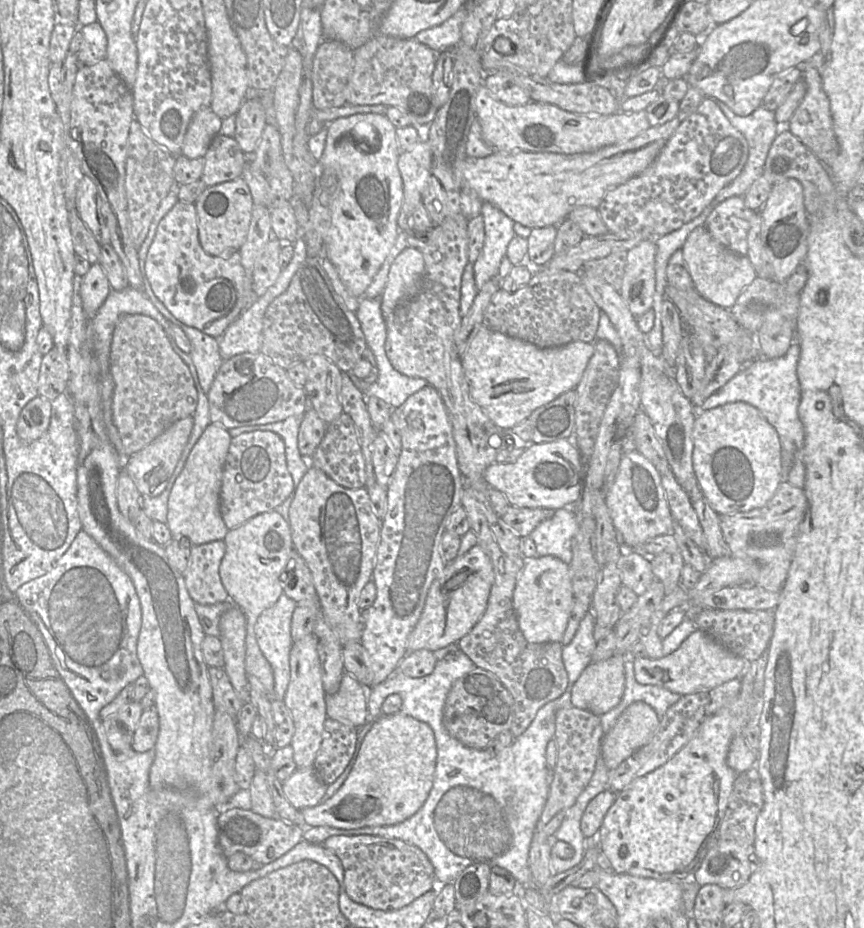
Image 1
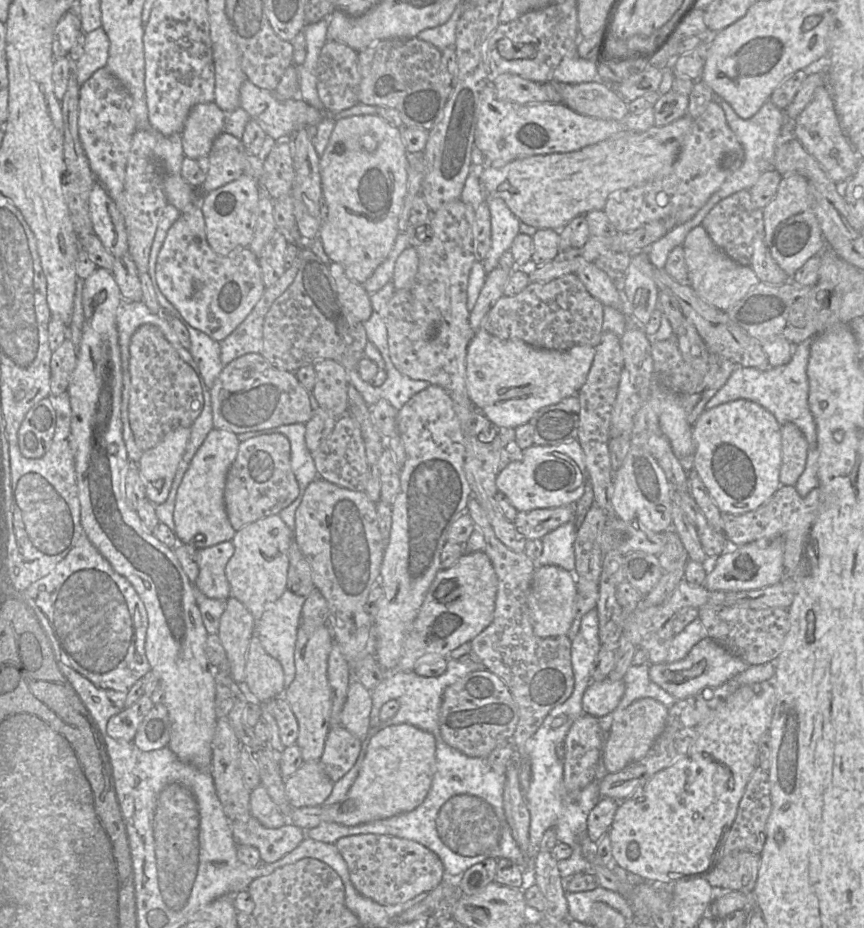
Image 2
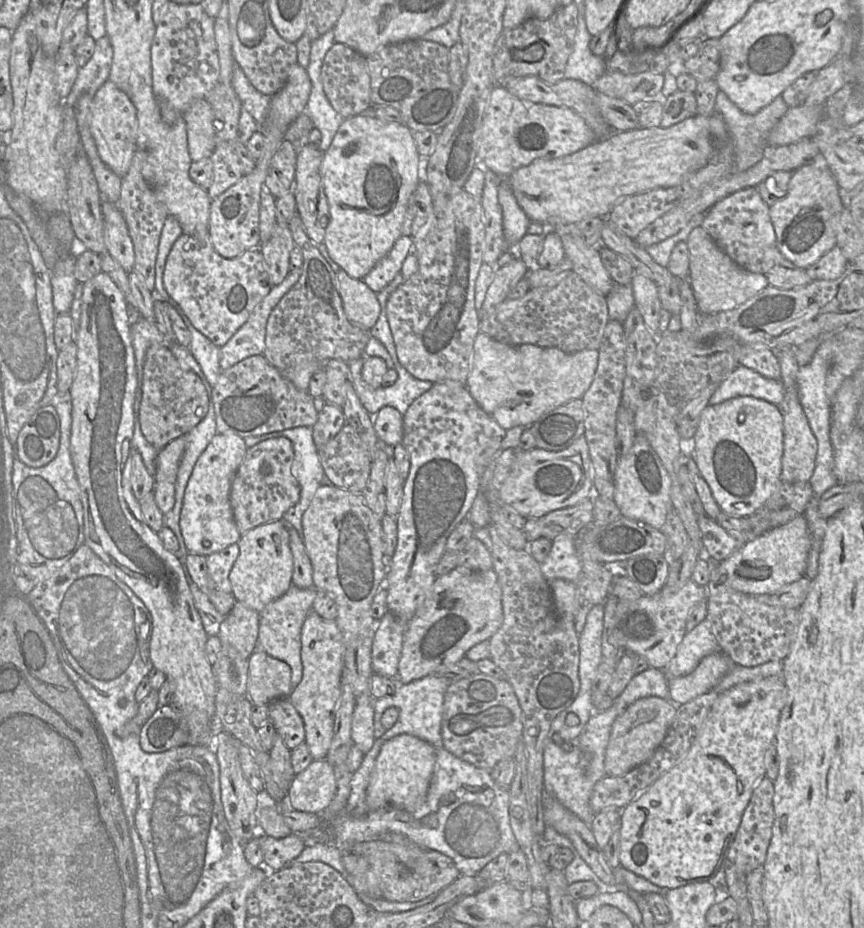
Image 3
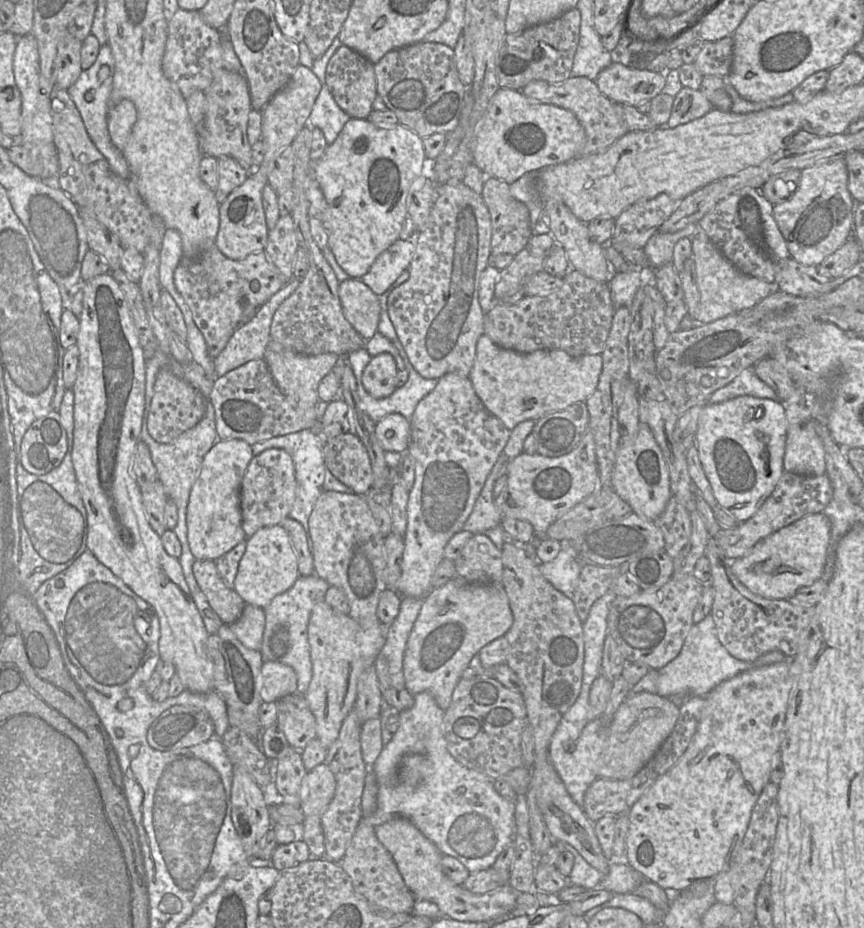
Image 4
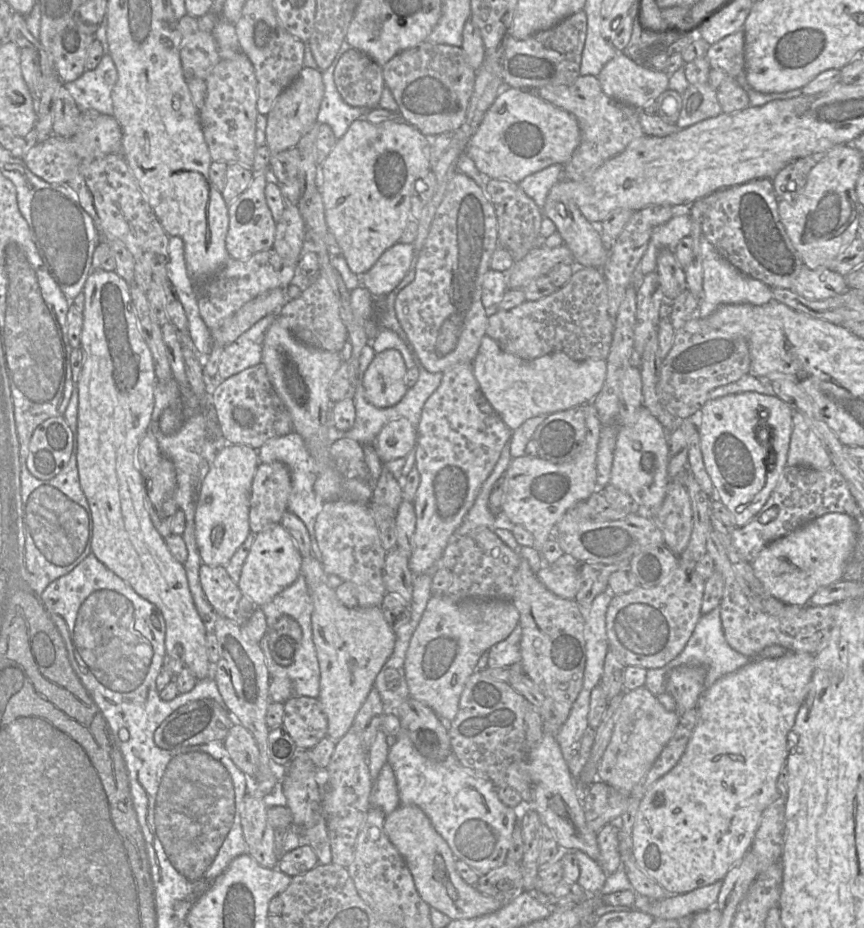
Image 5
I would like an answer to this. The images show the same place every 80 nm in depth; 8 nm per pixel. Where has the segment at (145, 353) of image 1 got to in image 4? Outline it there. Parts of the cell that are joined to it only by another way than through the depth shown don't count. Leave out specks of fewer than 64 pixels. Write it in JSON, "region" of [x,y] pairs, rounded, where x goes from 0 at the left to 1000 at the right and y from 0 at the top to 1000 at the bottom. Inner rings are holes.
{"region":[[[185,399],[178,412],[178,425],[170,444],[170,463],[183,477],[198,477],[235,450],[240,430],[221,414],[194,399]]]}

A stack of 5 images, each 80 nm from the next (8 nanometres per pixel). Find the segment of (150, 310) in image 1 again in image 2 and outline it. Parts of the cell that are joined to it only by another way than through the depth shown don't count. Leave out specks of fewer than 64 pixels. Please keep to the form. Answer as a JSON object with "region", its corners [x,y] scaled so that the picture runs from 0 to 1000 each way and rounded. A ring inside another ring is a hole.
{"region":[[[142,324],[137,331],[134,344],[142,402],[148,397],[149,372],[153,361],[163,350],[175,349],[185,356],[207,385],[226,400],[230,406],[233,416],[236,414],[229,393],[225,389],[220,378],[209,373],[205,363],[194,351],[194,347],[177,338],[164,324]]]}

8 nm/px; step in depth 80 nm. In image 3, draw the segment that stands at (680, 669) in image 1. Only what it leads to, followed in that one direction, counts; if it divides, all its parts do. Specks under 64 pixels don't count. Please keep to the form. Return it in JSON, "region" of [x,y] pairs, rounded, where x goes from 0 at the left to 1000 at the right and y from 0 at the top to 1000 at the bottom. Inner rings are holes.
{"region":[[[837,702],[816,707],[801,725],[772,732],[778,755],[789,760],[822,745],[850,717]]]}

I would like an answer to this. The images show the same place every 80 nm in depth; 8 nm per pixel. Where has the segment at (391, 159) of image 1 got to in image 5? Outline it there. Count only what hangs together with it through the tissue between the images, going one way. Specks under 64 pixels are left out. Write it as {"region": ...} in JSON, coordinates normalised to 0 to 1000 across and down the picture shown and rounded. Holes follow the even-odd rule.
{"region":[[[425,128],[411,129],[388,155],[370,179],[369,205],[375,220],[376,239],[395,268],[404,290],[412,296],[425,293],[439,277],[462,261],[476,235],[479,196],[499,185],[498,150],[466,129],[433,135]]]}

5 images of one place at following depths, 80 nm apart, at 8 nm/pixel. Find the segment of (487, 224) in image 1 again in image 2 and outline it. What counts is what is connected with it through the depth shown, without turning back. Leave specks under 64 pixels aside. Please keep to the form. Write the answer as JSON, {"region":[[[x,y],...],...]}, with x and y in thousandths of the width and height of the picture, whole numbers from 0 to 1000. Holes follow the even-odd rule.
{"region":[[[563,210],[568,234],[568,265],[558,281],[564,295],[578,288],[580,275],[588,270],[595,256],[602,251],[602,237],[580,213]]]}

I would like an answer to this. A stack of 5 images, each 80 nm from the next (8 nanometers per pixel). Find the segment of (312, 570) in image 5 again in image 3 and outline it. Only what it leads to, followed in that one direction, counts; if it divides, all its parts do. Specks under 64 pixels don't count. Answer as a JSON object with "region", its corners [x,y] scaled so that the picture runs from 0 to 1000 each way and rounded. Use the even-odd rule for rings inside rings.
{"region":[[[360,658],[348,678],[350,732],[332,752],[351,775],[352,801],[363,819],[375,819],[383,805],[388,768],[395,751],[398,705],[397,686],[388,669],[375,668]]]}

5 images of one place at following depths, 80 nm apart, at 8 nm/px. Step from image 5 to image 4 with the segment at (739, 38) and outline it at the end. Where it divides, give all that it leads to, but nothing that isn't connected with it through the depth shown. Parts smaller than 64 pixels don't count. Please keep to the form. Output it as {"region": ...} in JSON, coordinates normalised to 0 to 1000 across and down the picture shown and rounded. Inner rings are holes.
{"region":[[[845,38],[816,45],[802,68],[814,82],[830,81],[840,84],[846,75],[847,66],[848,41]]]}

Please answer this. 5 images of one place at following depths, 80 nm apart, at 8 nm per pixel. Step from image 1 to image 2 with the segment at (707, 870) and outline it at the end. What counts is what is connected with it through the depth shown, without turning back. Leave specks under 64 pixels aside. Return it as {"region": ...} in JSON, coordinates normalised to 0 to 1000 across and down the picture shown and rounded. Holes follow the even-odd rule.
{"region":[[[863,917],[837,922],[816,943],[824,956],[841,957],[869,963],[880,934],[880,921]]]}

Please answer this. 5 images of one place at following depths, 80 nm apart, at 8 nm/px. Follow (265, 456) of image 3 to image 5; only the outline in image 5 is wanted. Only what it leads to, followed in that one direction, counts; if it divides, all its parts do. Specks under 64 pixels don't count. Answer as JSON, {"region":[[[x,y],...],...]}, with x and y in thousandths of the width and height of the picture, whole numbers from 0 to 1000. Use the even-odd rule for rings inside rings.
{"region":[[[323,497],[299,500],[291,524],[291,574],[299,575],[308,568],[325,563],[333,550],[336,530],[337,513],[330,500]]]}

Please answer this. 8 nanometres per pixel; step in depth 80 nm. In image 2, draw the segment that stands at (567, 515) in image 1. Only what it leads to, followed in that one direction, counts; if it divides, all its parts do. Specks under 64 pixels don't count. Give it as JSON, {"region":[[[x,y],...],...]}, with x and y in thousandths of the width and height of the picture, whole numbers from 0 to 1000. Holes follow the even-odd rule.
{"region":[[[659,561],[626,580],[627,596],[620,603],[622,610],[640,609],[664,619],[666,598],[663,585],[667,568]]]}

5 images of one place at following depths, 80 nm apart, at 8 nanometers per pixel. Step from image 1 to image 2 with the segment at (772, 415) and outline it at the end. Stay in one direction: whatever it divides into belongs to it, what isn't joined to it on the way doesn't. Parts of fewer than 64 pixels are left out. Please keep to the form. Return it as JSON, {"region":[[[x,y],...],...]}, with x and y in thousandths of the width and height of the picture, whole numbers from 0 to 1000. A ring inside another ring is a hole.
{"region":[[[931,367],[918,373],[916,388],[907,393],[880,399],[873,395],[854,394],[840,413],[818,433],[817,441],[823,441],[833,435],[854,430],[863,430],[874,433],[897,448],[904,459],[910,456],[919,456],[932,469],[935,476],[935,491],[931,509],[925,514],[920,526],[928,536],[934,534],[948,523],[947,508],[947,481],[946,462],[942,449],[936,440],[936,411],[934,405],[934,392],[938,384],[939,367]]]}

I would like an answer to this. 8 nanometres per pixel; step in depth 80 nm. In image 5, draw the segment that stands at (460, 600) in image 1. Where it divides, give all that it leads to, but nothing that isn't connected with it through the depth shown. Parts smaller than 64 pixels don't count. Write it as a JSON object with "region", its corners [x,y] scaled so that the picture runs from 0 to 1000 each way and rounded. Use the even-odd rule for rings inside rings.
{"region":[[[500,641],[477,684],[469,707],[468,723],[475,751],[494,760],[510,776],[521,779],[530,767],[531,753],[541,733],[552,723],[554,709],[569,696],[584,690],[600,671],[601,659],[590,648],[524,648],[514,641]]]}

